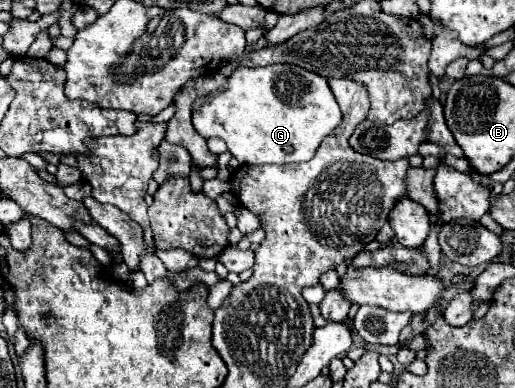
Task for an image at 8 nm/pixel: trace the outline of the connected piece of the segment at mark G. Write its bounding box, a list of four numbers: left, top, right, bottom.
[192,64,342,164]

